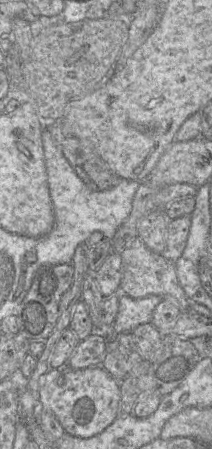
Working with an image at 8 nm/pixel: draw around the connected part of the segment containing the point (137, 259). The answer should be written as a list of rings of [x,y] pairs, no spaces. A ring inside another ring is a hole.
[[[134,238],[121,253],[122,278],[118,291],[134,298],[143,298],[149,295],[158,295],[163,298],[173,298],[181,313],[188,312],[190,301],[181,288],[174,263],[162,254],[151,251],[139,238]]]

